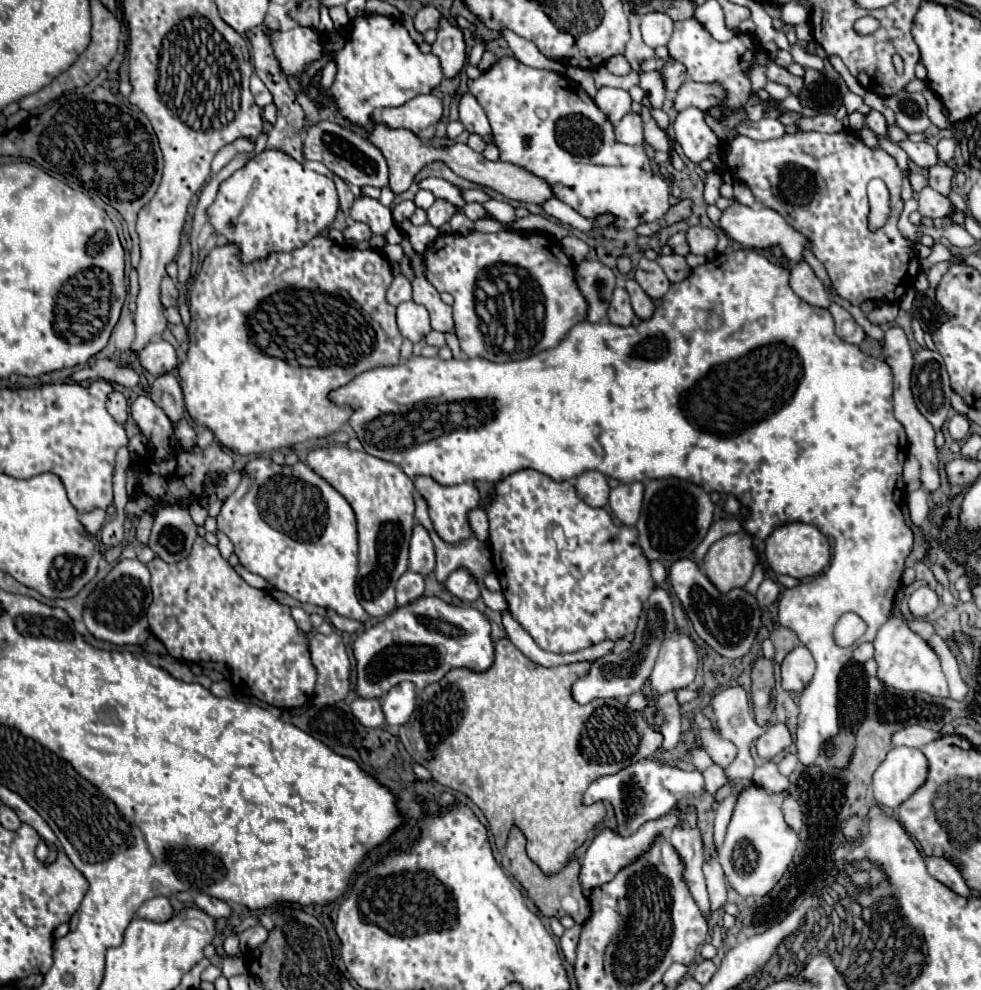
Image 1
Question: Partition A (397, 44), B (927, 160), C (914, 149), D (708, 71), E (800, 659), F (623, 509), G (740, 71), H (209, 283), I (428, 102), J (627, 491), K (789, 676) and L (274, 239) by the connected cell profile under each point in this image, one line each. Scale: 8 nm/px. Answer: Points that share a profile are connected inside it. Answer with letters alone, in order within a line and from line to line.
A
B C
D G
E K
F J
H
I
L

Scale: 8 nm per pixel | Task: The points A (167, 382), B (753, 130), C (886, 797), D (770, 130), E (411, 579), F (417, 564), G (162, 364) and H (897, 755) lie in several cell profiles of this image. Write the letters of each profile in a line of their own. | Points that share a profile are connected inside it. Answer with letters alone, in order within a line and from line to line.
A
B D
C H
E
F
G

